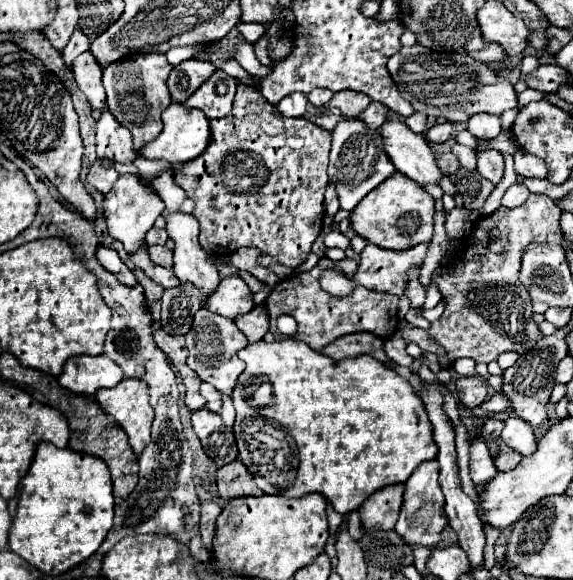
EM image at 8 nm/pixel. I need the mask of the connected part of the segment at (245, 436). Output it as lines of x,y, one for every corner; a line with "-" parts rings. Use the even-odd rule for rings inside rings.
261,339
249,343
237,355
245,361
245,371
231,395
237,411
233,433
239,459
263,493
281,497
321,493
335,511
347,515
371,493
393,483
405,483
417,465
437,455
423,401
401,375
381,361
369,355
333,361
295,339
271,343
-
265,385
271,389
269,395
263,391

